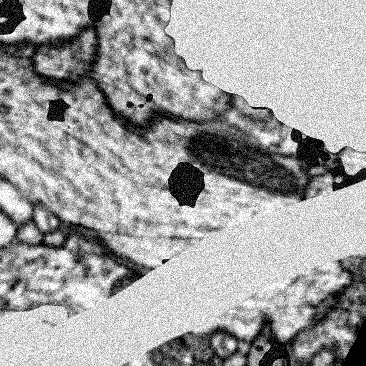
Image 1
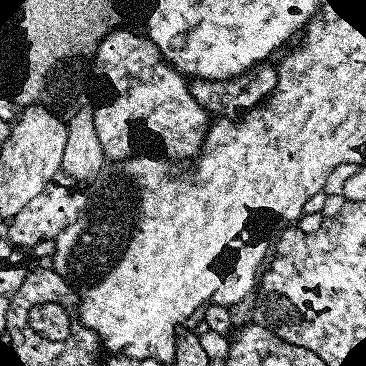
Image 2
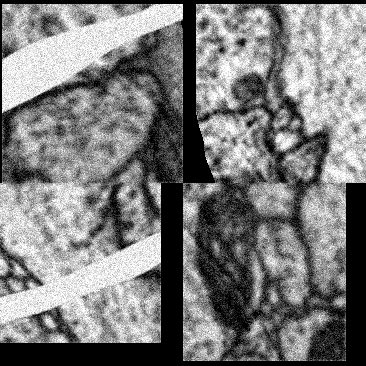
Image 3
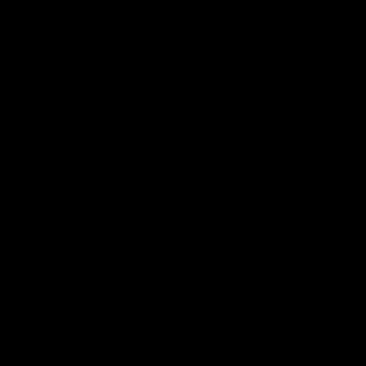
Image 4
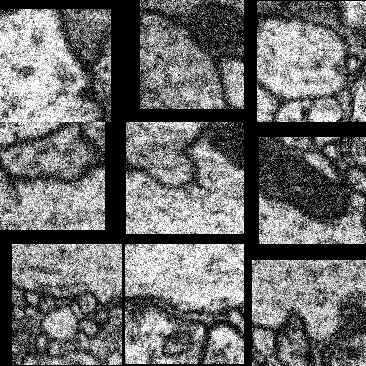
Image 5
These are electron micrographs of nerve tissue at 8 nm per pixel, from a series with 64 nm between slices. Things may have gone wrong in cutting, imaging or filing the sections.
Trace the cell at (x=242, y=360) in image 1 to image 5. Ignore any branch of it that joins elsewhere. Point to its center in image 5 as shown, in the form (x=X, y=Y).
(x=265, y=342)

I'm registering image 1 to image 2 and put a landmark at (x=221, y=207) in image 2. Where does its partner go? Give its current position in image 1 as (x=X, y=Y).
(x=132, y=187)

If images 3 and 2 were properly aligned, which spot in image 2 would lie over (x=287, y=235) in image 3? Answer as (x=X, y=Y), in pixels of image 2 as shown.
(x=52, y=197)

